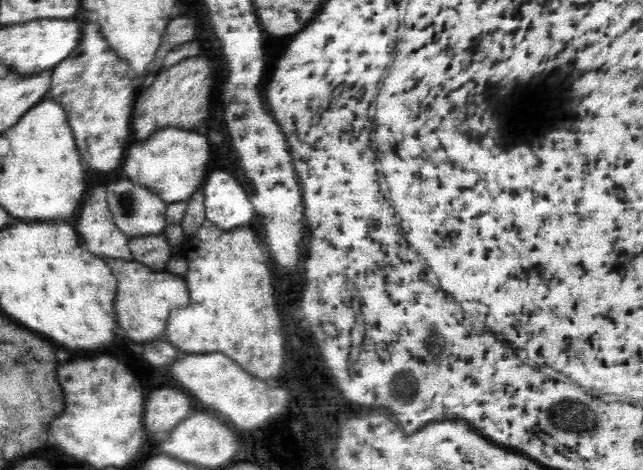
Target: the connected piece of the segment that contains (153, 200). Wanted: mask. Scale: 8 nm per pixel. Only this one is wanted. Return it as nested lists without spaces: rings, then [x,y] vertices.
[[[120,178],[118,182],[106,184],[107,205],[113,216],[113,221],[118,225],[126,236],[144,237],[156,235],[163,232],[166,224],[165,210],[167,203],[157,195],[150,192],[148,188],[132,182],[130,179]]]

